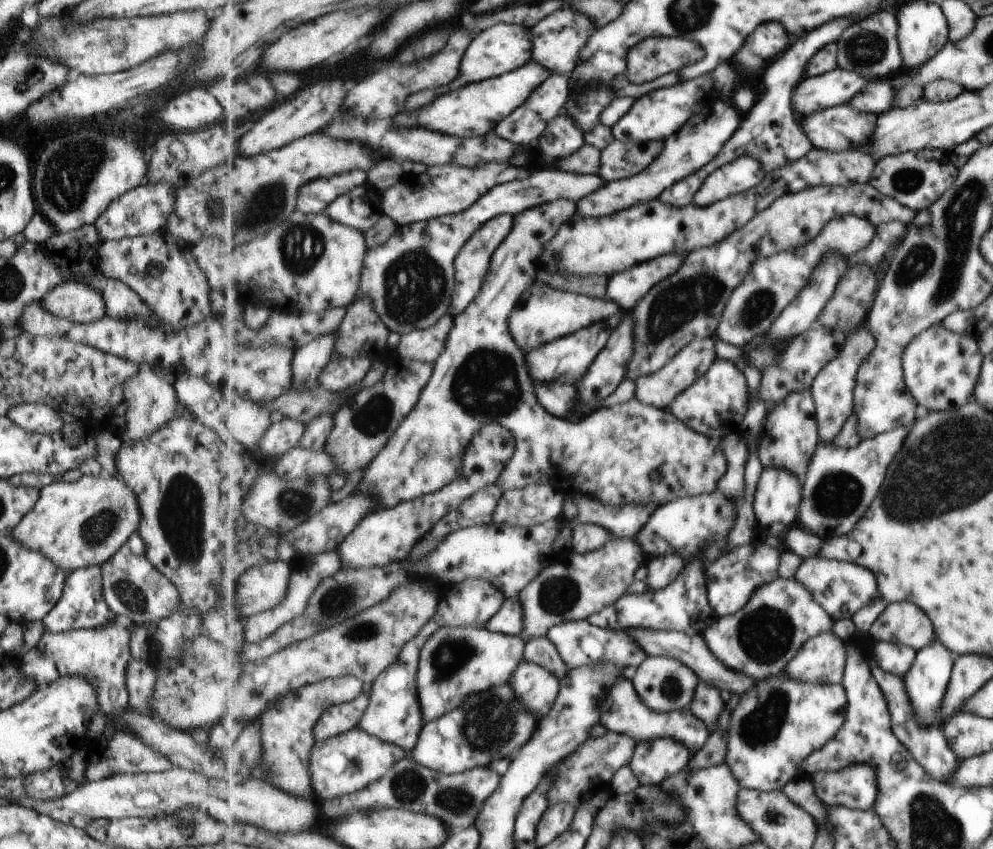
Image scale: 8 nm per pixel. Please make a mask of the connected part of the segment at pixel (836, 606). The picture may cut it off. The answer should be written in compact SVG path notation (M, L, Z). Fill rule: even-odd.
M822 557L802 559L794 577L795 580L801 582L811 592L816 602L819 602L834 620L853 619L853 616L857 614L857 610L861 610L871 600L875 600L875 598L880 596L877 578L867 568L843 560L831 560L831 558Z

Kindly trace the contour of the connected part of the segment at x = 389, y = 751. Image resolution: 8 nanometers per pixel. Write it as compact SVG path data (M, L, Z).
M356 727L354 730L345 732L345 735L317 741L313 746L311 764L313 790L325 800L354 794L369 787L371 783L376 783L402 759L405 759L405 750L401 746L381 740Z

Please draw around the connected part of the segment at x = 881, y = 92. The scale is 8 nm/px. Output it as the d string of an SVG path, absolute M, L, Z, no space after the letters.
M877 79L871 82L863 92L859 92L850 104L859 112L881 115L891 109L893 96L895 92L888 79Z

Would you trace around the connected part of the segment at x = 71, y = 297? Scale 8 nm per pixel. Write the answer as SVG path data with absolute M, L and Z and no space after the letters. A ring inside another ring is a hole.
M63 281L40 300L45 312L73 323L84 324L105 315L101 293L84 282Z

